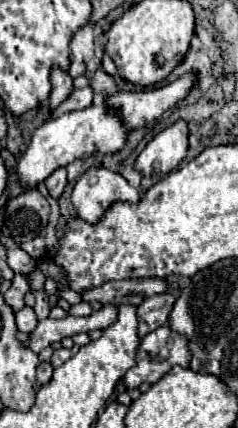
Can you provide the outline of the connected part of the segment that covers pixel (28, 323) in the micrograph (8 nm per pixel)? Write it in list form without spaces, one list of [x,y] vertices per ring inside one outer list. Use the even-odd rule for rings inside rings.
[[[24,307],[24,309],[20,309],[16,313],[16,327],[18,327],[18,331],[32,333],[36,325],[38,325],[38,321],[36,321],[36,315],[34,315],[34,311],[30,307]]]

